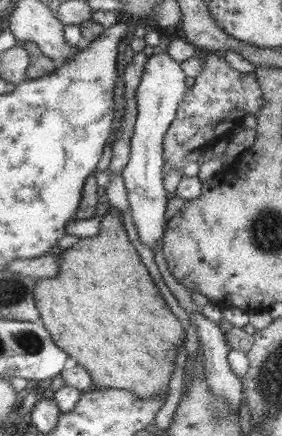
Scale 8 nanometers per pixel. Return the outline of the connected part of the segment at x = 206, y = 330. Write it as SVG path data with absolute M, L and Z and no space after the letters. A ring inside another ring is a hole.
M196 311L196 313L190 313L188 316L190 317L189 325L194 325L199 330L201 346L205 350L206 380L211 384L215 395L226 399L238 413L238 408L240 408L240 402L242 402L242 397L244 397L245 392L243 380L236 377L232 373L232 369L230 369L229 354L232 348L226 343L226 333L222 332L218 325L204 317L201 312Z

